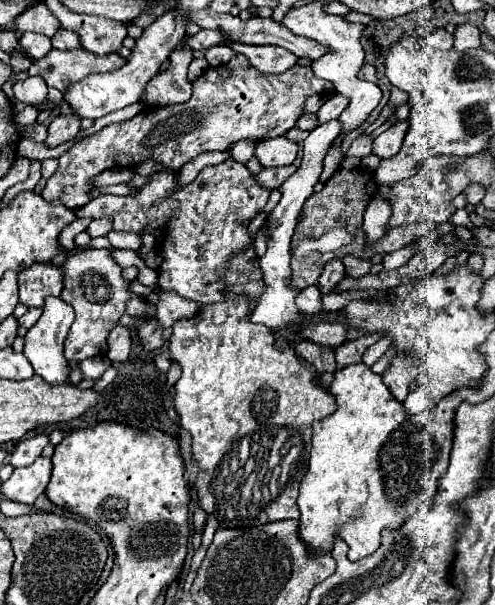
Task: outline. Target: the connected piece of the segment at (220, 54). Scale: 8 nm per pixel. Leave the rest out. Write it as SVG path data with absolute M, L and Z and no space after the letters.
M212 46L206 50L206 62L208 66L216 68L216 66L222 66L226 64L230 58L234 58L234 50L230 46Z

